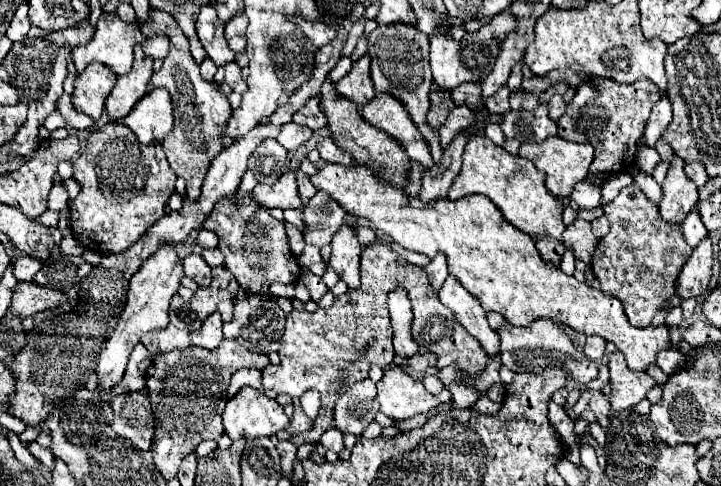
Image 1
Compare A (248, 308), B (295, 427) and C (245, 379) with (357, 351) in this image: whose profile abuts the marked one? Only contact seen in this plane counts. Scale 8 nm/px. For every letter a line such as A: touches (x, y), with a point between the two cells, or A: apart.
A: touches (282, 333)
B: touches (305, 431)
C: touches (262, 380)

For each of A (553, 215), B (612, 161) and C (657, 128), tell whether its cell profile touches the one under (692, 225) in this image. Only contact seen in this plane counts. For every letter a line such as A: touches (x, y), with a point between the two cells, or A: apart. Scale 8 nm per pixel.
A: apart
B: apart
C: apart

